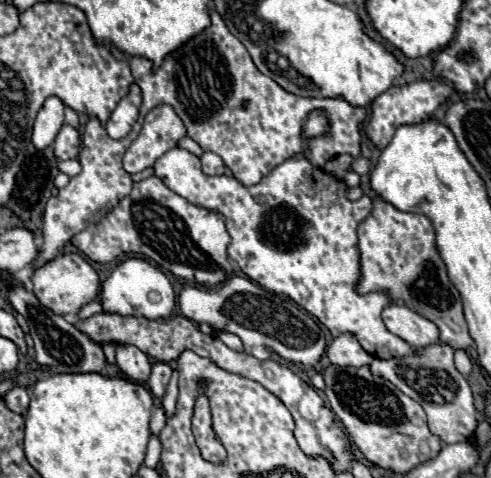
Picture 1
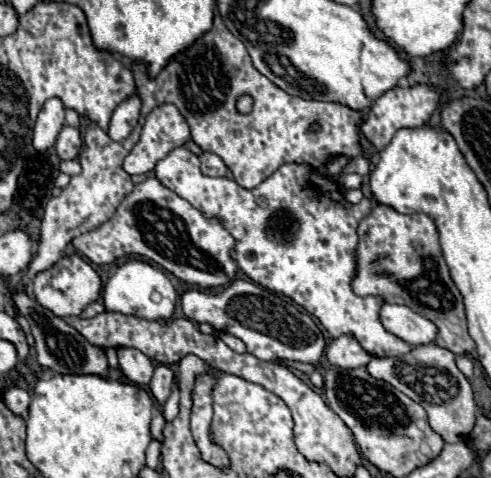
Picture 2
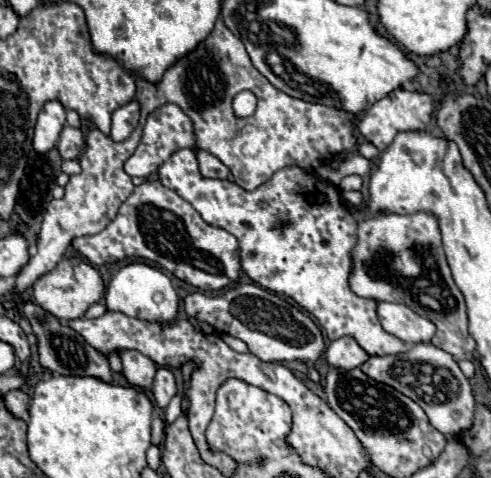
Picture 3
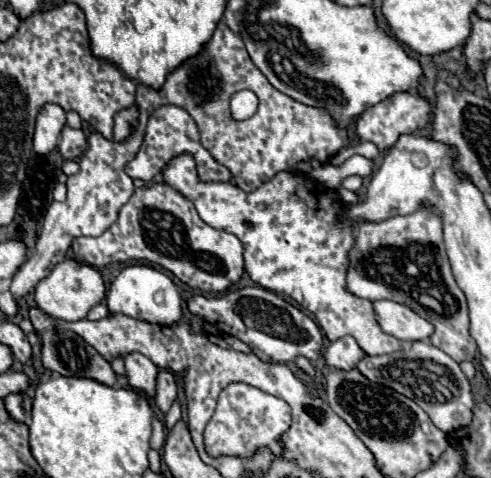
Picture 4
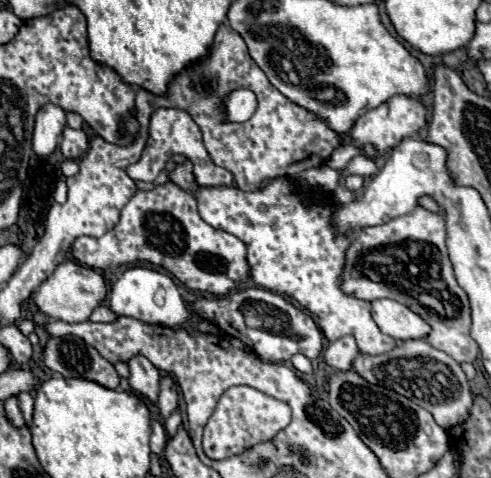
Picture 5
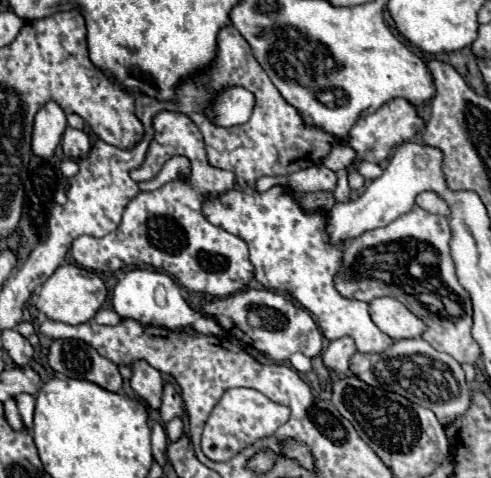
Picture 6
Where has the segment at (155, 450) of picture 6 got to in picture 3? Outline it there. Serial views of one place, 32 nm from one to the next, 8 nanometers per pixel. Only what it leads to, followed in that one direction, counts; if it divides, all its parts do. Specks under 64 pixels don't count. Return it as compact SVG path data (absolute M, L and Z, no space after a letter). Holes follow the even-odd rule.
M154 418L152 420L152 444L162 444L164 440L164 418Z

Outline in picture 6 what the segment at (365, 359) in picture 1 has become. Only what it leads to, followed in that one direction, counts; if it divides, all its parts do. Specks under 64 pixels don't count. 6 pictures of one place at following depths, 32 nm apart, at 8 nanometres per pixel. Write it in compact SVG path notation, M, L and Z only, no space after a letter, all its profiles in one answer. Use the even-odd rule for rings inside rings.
M344 336L340 340L334 340L328 344L328 348L322 352L322 360L324 360L324 366L334 370L334 372L348 372L348 364L350 364L350 358L356 354L356 344L350 336Z

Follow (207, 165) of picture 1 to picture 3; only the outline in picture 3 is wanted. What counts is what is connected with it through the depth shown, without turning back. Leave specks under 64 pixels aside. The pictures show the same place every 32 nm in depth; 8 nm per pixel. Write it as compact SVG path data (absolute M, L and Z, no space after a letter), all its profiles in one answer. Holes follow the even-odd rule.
M200 150L198 152L198 162L200 162L200 172L206 178L228 178L230 176L230 170L210 152Z

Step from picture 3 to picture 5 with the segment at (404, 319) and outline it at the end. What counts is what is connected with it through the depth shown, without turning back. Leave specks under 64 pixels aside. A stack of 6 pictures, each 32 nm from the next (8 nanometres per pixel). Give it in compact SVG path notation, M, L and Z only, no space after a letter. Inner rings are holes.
M374 300L372 316L378 328L396 340L416 340L430 334L430 324L396 300Z

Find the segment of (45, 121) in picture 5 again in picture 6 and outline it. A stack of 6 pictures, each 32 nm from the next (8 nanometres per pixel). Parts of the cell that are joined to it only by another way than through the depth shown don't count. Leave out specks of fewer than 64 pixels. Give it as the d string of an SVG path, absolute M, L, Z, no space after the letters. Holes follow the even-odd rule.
M48 102L44 108L40 108L34 118L32 152L40 158L50 158L60 144L66 126L66 114L56 102Z

